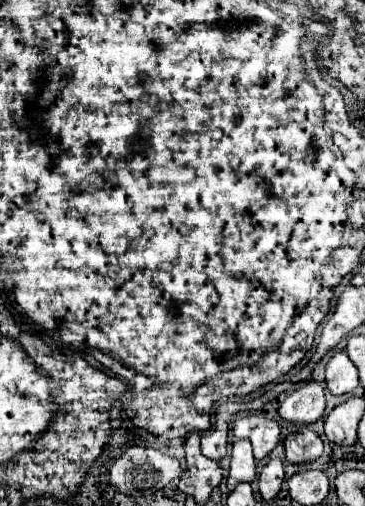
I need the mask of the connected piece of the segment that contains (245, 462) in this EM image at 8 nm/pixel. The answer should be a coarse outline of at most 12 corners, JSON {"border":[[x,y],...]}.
{"border":[[247,439],[231,447],[227,487],[255,479],[255,457]]}

